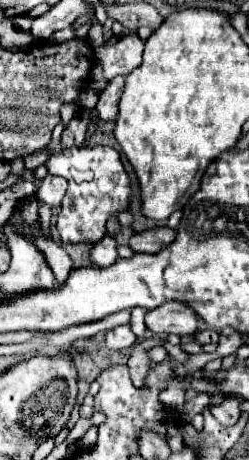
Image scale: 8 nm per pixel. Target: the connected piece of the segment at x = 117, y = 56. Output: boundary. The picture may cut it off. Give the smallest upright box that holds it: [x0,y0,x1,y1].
[94,34,144,82]

